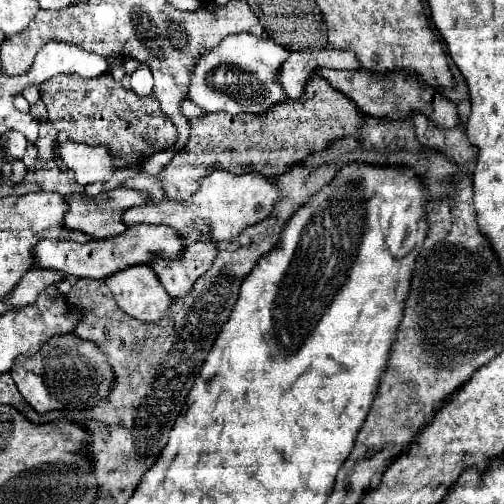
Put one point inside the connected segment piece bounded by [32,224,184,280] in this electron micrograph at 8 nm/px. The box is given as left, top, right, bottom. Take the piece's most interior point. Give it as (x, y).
(96, 259)

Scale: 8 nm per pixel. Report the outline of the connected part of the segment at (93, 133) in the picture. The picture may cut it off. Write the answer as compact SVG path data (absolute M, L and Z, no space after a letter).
M108 72L96 78L80 78L74 74L54 76L42 84L40 96L58 132L68 132L68 138L80 144L104 144L122 162L146 162L154 152L172 148L178 138L176 126L162 114L156 100L138 98L122 84L114 84Z

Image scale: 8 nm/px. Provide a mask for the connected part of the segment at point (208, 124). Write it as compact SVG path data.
M312 74L306 80L300 98L286 98L284 102L276 102L264 114L232 116L228 112L214 112L202 114L188 122L190 140L160 172L160 184L166 196L174 200L186 200L194 194L194 188L200 180L198 168L208 172L212 168L230 166L230 162L258 166L254 168L256 172L260 172L260 162L282 164L284 168L288 168L296 162L302 162L310 152L322 150L332 140L354 134L362 126L362 114L350 98L332 88L324 78Z

